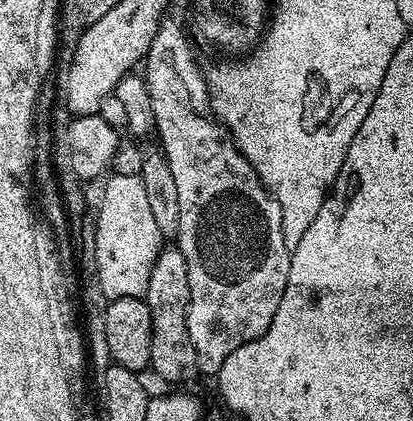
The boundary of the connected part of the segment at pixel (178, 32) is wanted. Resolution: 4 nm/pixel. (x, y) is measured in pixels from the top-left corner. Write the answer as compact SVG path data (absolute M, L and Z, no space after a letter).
M170 17L159 24L142 64L141 75L146 80L152 102L154 134L160 139L162 153L177 185L180 205L177 246L189 269L187 328L189 341L193 341L193 353L197 353L195 366L200 372L215 377L233 349L241 349L241 345L266 333L273 321L273 313L277 313L277 305L281 305L281 297L289 281L292 252L285 245L285 237L281 233L281 205L277 205L275 198L263 188L253 165L249 165L246 157L231 142L227 128L216 120L211 110L209 83L203 80L195 64L195 55L187 44L182 25L174 23Z

